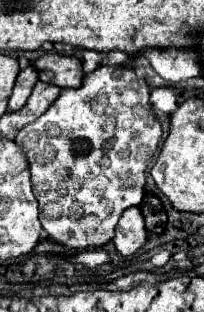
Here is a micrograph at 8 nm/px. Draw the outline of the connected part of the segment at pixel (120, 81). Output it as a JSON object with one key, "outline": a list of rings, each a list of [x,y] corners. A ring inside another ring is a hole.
{"outline":[[[124,65],[98,67],[84,77],[84,87],[62,89],[60,97],[36,121],[24,125],[16,143],[28,157],[32,191],[40,207],[40,223],[52,241],[70,249],[102,247],[114,239],[116,223],[128,207],[140,205],[146,185],[146,169],[158,149],[162,127],[148,101],[150,87]]]}

